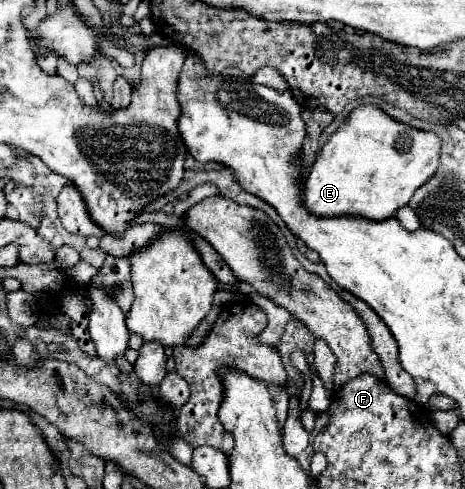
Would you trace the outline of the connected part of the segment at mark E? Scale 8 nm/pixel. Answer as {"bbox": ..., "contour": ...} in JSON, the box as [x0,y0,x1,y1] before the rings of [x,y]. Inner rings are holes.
{"bbox":[303,106,439,222],"contour":[[[359,106],[319,150],[303,188],[305,208],[319,218],[361,216],[373,222],[387,220],[435,174],[439,146],[437,134],[395,122],[377,106]]]}

